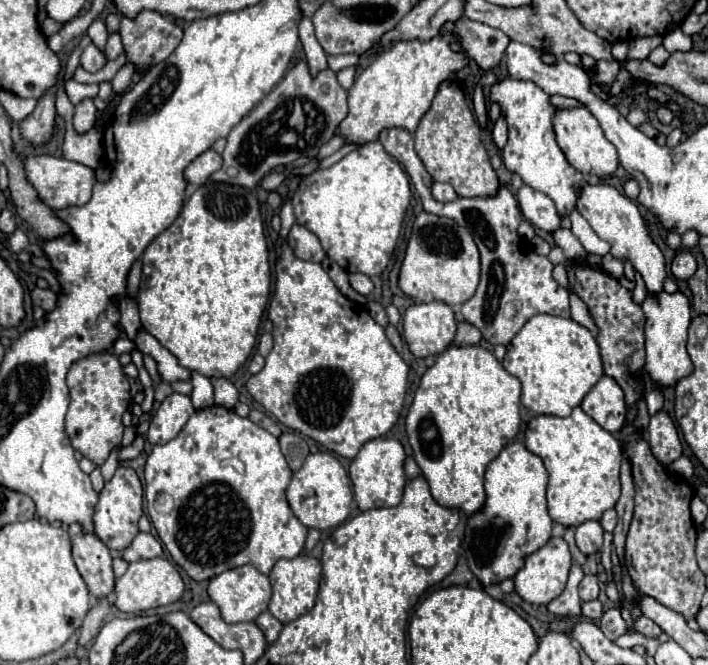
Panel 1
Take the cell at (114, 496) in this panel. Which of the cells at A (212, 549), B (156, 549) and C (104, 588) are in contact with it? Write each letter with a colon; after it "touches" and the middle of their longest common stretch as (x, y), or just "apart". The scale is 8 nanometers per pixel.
A: touches (143, 498)
B: touches (131, 542)
C: touches (103, 543)

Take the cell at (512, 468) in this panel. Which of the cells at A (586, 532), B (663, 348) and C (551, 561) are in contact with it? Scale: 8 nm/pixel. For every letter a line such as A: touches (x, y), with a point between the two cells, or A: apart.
A: apart
B: apart
C: touches (531, 553)

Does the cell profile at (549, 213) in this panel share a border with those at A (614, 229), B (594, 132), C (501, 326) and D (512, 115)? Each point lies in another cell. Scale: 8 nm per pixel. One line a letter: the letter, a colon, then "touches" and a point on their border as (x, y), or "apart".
A: apart
B: apart
C: touches (518, 206)
D: touches (547, 196)

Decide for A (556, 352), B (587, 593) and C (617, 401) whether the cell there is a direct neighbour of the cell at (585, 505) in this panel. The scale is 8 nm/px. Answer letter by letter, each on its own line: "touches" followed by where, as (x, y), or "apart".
A: touches (555, 415)
B: apart
C: touches (597, 422)

